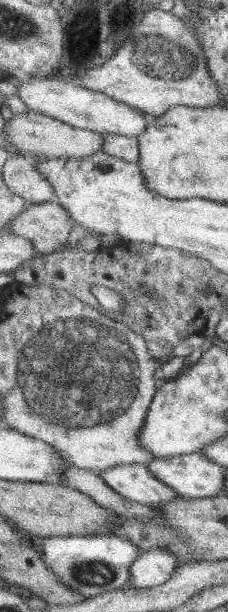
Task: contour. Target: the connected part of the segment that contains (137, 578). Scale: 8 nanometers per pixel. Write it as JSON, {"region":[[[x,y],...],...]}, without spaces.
{"region":[[[152,548],[144,551],[136,562],[132,563],[131,582],[133,588],[154,588],[167,583],[178,568],[178,556],[172,550]]]}

